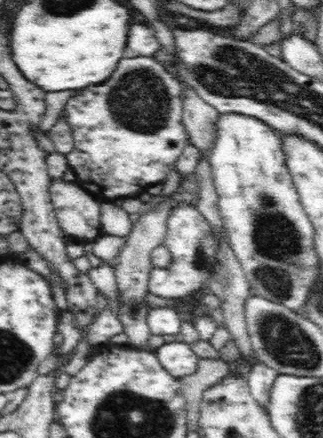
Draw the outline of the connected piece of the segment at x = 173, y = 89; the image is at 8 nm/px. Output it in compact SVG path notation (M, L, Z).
M128 55L120 61L115 69L115 74L109 77L107 82L99 83L86 87L82 93L70 98L64 106L63 116L67 124L71 125L71 130L74 138L74 148L65 155L68 165L73 170L74 181L83 189L91 194L95 199L102 203L108 203L120 197L132 198L145 193L147 188L153 184L163 182L167 174L172 171L173 162L182 153L182 150L189 144L186 127L182 123L183 116L183 99L182 99L183 85L166 70L166 67L159 63L158 60L147 56L133 56Z

